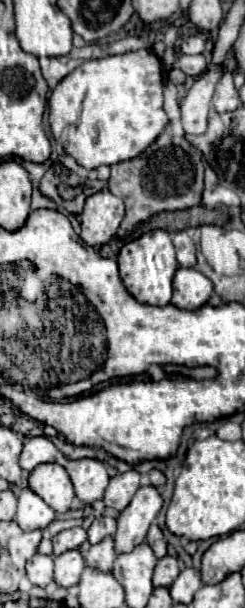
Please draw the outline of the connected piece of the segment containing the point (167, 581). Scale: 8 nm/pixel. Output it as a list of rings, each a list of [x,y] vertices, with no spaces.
[[[166,554],[164,558],[158,560],[152,582],[154,582],[154,586],[170,586],[170,584],[176,580],[178,572],[180,572],[180,568],[178,568],[178,560],[176,560],[174,556]]]

